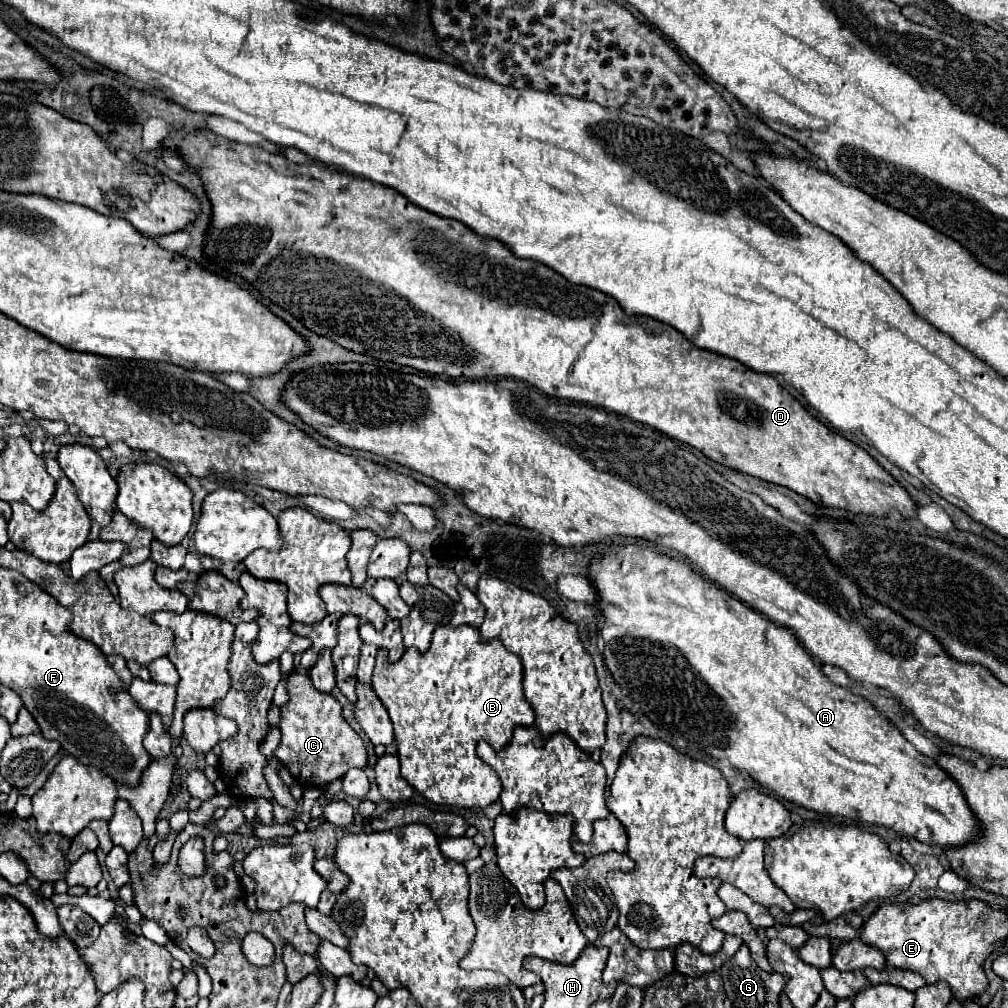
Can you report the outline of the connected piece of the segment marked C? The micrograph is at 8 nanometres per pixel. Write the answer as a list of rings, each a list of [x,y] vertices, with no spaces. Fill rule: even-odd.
[[[294,671],[288,677],[288,703],[280,707],[280,733],[282,741],[274,751],[274,757],[290,771],[302,789],[314,789],[314,785],[328,785],[342,777],[352,767],[366,767],[368,753],[360,735],[348,725],[342,715],[342,705],[330,695],[320,693],[308,673]]]

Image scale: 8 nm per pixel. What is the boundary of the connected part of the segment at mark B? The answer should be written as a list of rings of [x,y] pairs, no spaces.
[[[444,625],[434,631],[432,645],[426,653],[406,649],[400,661],[390,663],[386,659],[386,649],[378,649],[372,689],[388,709],[394,723],[402,777],[428,801],[468,809],[488,807],[500,797],[500,779],[492,769],[484,769],[484,763],[478,763],[476,745],[478,741],[486,741],[492,749],[504,749],[510,743],[514,725],[528,727],[534,723],[534,711],[522,689],[522,661],[518,655],[510,653],[502,641],[492,639],[488,643],[480,643],[478,629],[470,625]]]

